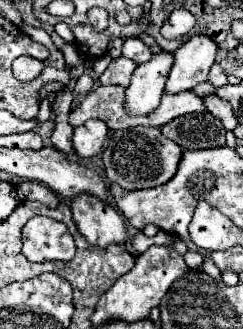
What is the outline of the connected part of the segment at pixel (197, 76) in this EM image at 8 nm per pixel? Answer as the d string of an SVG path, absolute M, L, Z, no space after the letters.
M193 34L175 50L175 64L169 72L165 92L177 94L205 82L209 68L217 58L217 50L217 44L209 36Z

